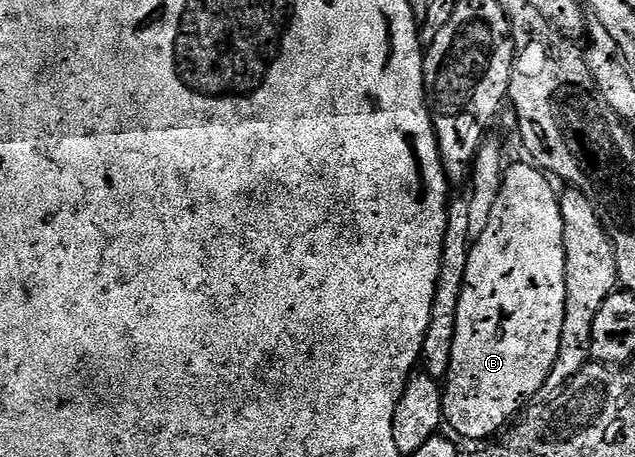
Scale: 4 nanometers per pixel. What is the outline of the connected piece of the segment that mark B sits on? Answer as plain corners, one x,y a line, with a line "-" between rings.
524,162
518,163
517,166
509,165
503,171
503,189
498,192
486,230
478,241
471,243
464,286
461,288
461,298
458,300
453,352
450,356
448,375
442,382
443,421
448,426
452,425
453,432
461,434
464,438
488,440
499,435
509,425
510,420
515,419
535,399
532,397
540,389
542,391
545,389
550,372
554,368
554,360
558,356
558,344
562,340
562,320
566,316
566,252
560,200
557,191
552,191
551,184
547,182
548,178
535,165

